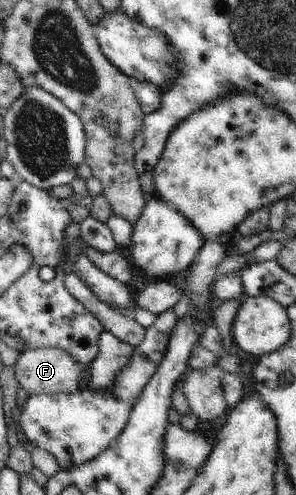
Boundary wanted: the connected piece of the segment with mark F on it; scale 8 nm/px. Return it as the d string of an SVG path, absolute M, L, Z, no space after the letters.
M38 348L21 354L16 378L29 396L41 393L74 393L79 390L84 366L67 351L58 348Z

